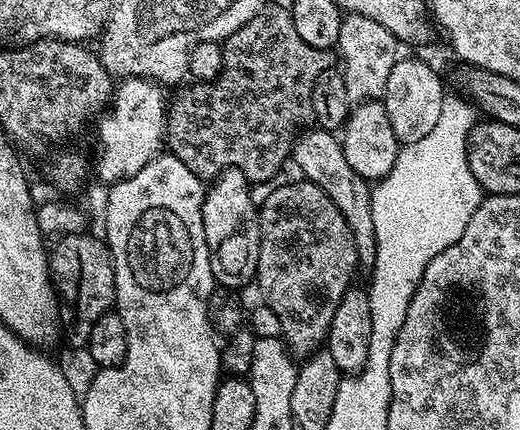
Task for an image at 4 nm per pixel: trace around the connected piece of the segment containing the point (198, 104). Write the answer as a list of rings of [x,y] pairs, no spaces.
[[[265,10],[260,12],[254,18],[250,18],[250,22],[242,25],[237,32],[230,34],[228,39],[223,41],[222,47],[224,49],[224,53],[222,54],[222,70],[218,79],[211,82],[189,83],[189,88],[181,87],[179,89],[181,92],[176,97],[171,97],[168,106],[168,119],[166,121],[166,140],[170,145],[171,155],[178,157],[193,174],[201,178],[215,178],[227,168],[236,168],[252,184],[271,181],[276,176],[274,175],[275,172],[283,166],[284,159],[286,161],[289,159],[294,137],[297,135],[298,129],[304,126],[299,126],[299,124],[304,124],[313,119],[312,91],[314,90],[314,78],[318,78],[318,74],[322,74],[322,70],[329,67],[330,60],[324,57],[327,56],[325,49],[306,46],[306,42],[302,42],[302,37],[298,35],[298,30],[294,30],[294,22],[287,11],[271,12],[271,10]]]

